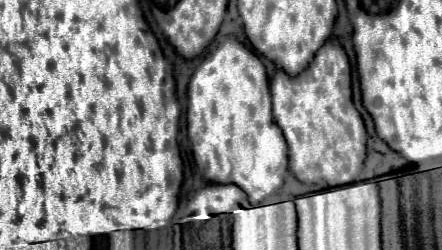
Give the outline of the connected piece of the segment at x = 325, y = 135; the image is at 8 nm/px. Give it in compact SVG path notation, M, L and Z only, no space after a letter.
M328 39L316 51L312 63L296 77L278 69L270 81L274 121L282 129L290 149L290 171L310 185L348 185L362 171L366 159L366 127L352 103L350 61L336 39Z

